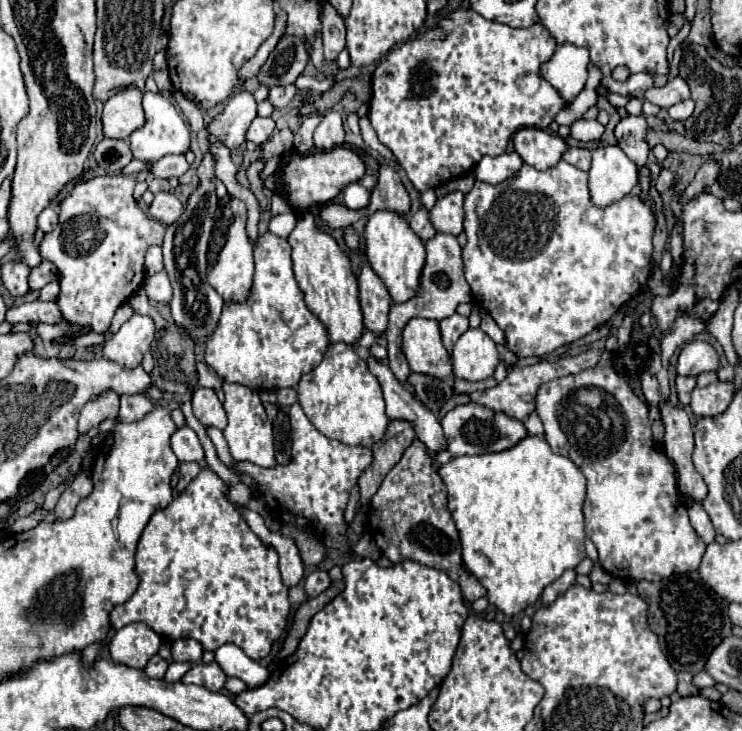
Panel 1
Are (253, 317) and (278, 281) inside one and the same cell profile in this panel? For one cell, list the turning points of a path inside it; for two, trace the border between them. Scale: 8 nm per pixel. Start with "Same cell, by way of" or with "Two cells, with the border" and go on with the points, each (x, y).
Same cell, by way of (265, 299)

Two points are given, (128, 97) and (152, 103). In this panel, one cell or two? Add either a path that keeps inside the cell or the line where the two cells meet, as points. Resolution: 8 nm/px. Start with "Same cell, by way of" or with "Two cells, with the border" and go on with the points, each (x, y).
Two cells, with the border (128, 139), (131, 137), (131, 134), (136, 133), (138, 129), (142, 128), (142, 125), (145, 125), (145, 111), (143, 110), (142, 103), (144, 91)

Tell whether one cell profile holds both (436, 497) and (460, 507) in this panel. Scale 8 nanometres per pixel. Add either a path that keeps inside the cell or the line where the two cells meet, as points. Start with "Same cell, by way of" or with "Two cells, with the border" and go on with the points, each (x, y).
Two cells, with the border (436, 464), (437, 474), (444, 480), (447, 489), (448, 509), (451, 511), (451, 516), (459, 531), (464, 565), (483, 584)

